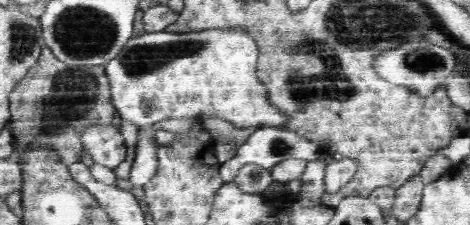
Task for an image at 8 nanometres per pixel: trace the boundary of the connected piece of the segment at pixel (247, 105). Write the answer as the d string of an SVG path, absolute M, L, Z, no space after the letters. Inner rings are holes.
M245 24L192 29L186 32L168 32L167 29L147 32L128 40L123 49L105 64L110 79L112 102L122 119L131 121L139 128L140 139L150 140L144 132L146 125L156 125L172 117L190 116L205 121L215 116L226 117L244 125L276 126L283 118L267 103L265 90L257 79L260 58L259 40Z

